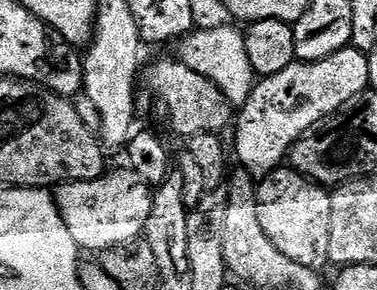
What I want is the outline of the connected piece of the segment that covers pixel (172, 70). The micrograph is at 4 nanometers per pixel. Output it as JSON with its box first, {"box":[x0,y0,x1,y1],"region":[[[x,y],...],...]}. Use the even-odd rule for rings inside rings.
{"box":[147,60,234,138],"region":[[[160,60],[157,64],[147,65],[148,84],[156,95],[158,103],[164,107],[168,115],[168,124],[183,138],[191,138],[203,132],[223,133],[223,128],[233,123],[234,105],[222,94],[222,90],[210,78],[198,74],[198,70],[190,70],[183,60]]]}

